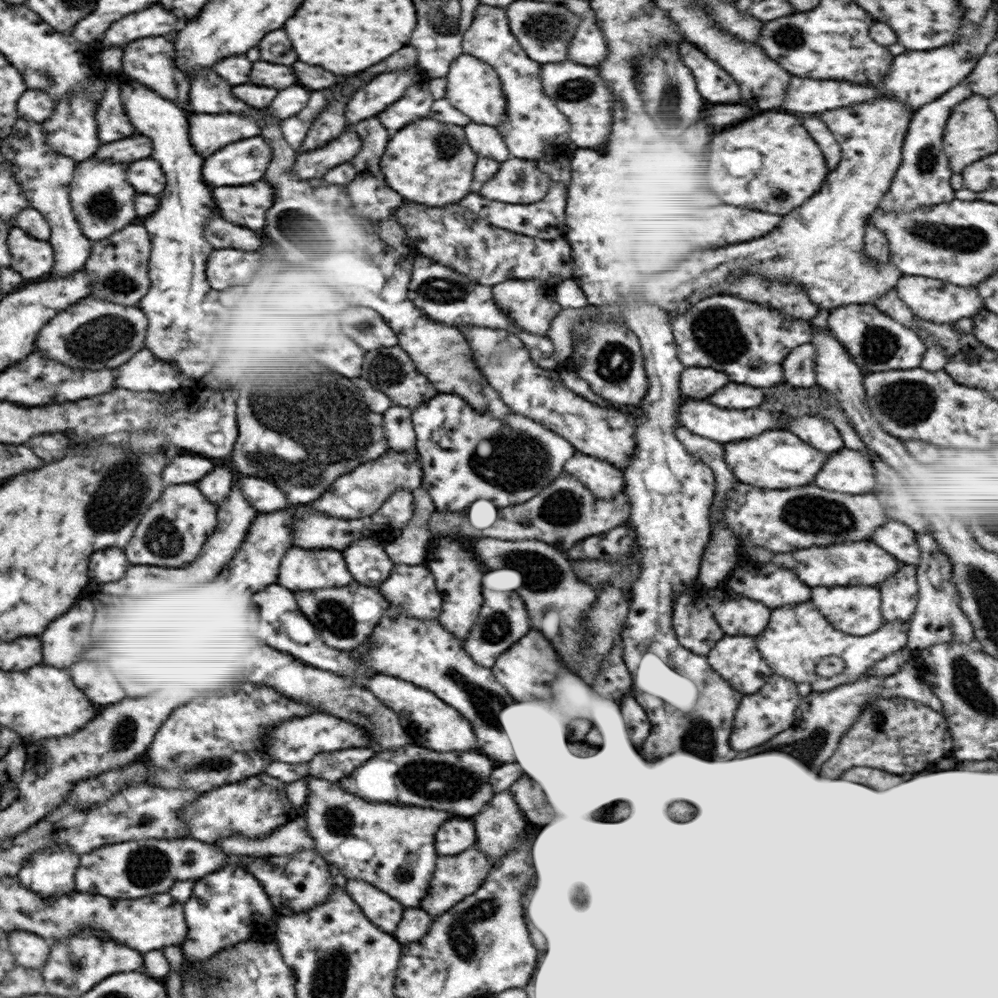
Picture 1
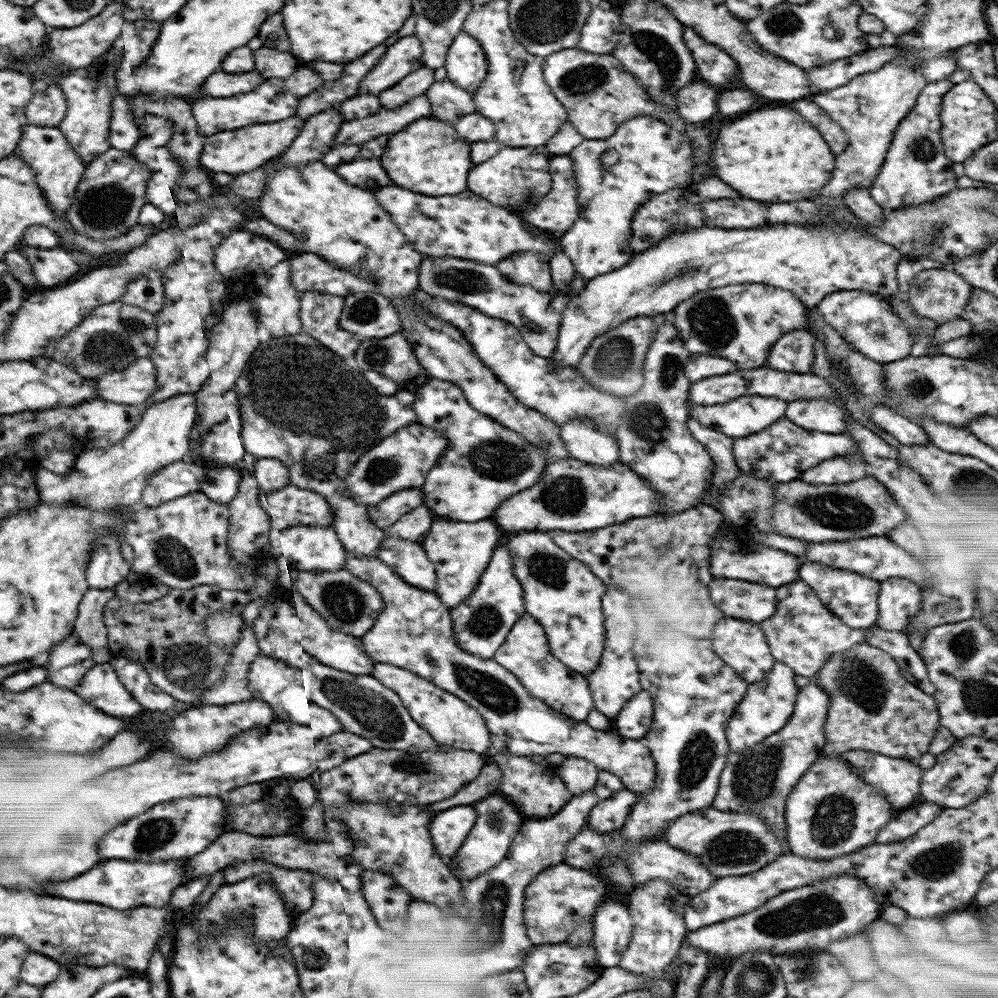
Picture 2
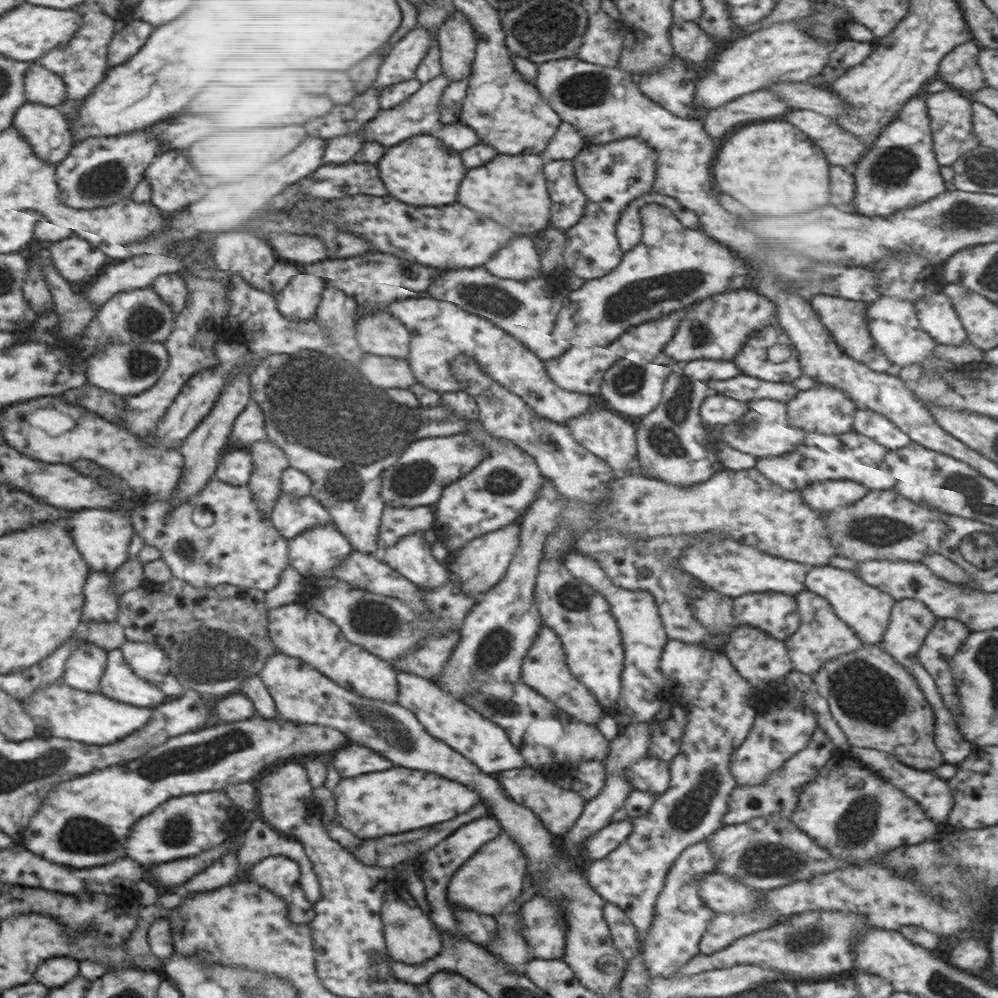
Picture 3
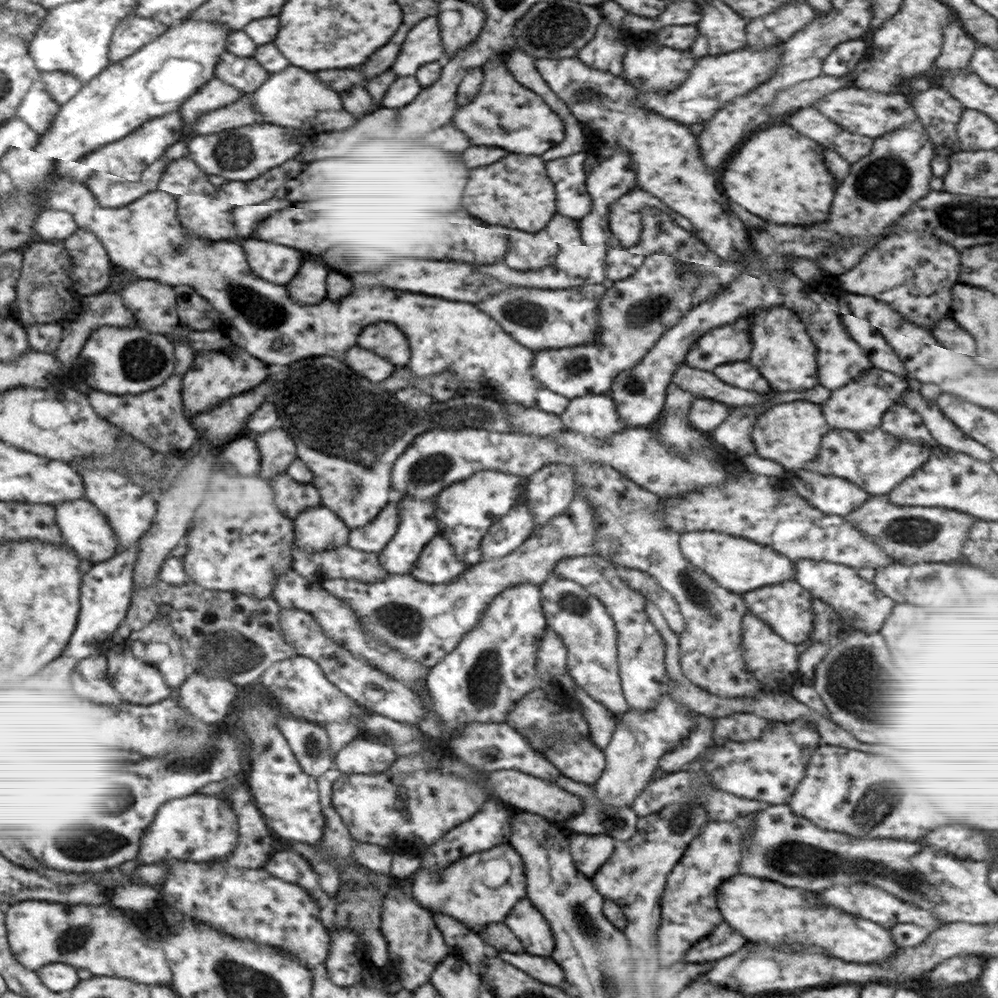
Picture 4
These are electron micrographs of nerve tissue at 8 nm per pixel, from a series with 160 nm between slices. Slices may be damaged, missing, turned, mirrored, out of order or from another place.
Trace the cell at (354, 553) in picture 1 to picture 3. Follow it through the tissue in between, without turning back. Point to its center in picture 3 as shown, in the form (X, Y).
(334, 426)

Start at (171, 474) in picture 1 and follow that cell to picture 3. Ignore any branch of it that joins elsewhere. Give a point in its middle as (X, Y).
(53, 432)

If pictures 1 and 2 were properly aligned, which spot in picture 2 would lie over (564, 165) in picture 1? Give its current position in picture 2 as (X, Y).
(562, 153)

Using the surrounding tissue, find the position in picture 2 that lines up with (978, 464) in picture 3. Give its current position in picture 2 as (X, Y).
(987, 455)

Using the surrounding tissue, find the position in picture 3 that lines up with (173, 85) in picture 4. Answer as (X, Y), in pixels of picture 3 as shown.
(174, 85)

